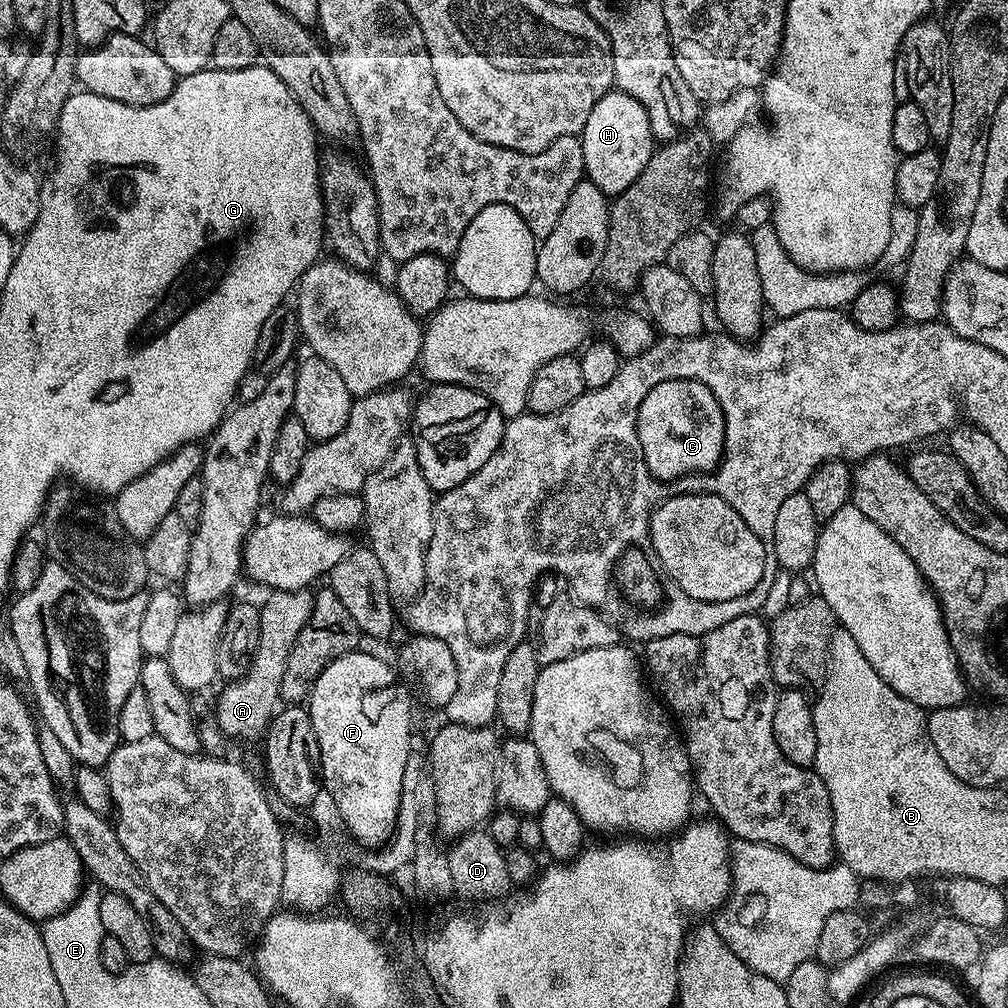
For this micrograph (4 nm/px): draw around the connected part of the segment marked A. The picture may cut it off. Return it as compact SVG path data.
M307 588L293 592L272 590L267 595L264 604L259 605L258 650L254 650L254 658L246 674L225 683L220 697L214 700L218 726L224 731L224 735L233 741L252 740L255 736L265 735L281 703L280 691L282 690L282 674L286 671L286 658L290 658L290 650L298 634L302 634L302 626L306 626L312 613L313 593Z

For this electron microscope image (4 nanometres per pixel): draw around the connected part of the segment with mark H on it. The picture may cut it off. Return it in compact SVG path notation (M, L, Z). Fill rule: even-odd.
M613 90L590 110L586 126L580 136L584 151L584 170L587 179L598 186L605 196L615 198L627 190L630 182L642 174L646 162L650 162L654 151L654 137L650 130L650 118L646 110L630 94Z

